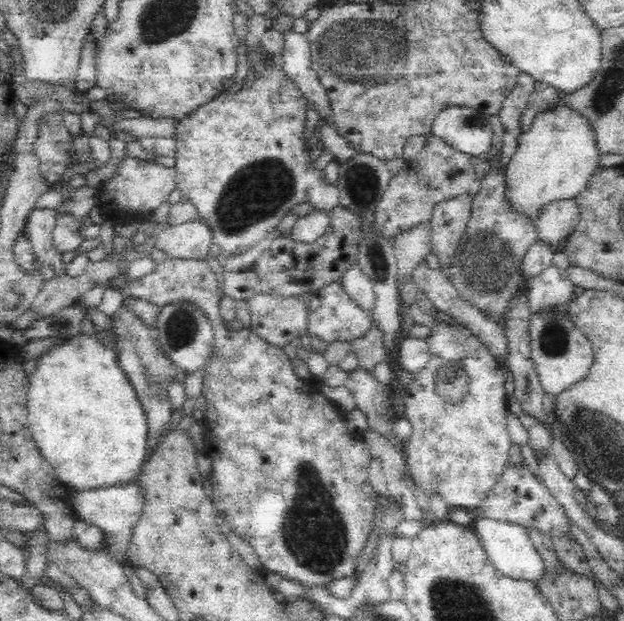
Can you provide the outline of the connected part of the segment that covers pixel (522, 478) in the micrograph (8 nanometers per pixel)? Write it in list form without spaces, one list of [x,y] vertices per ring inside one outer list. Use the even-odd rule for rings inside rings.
[[[507,467],[498,488],[490,493],[489,501],[495,501],[495,507],[485,507],[481,504],[479,509],[472,510],[477,511],[473,513],[475,518],[491,517],[491,519],[503,519],[517,523],[524,521],[525,524],[537,526],[547,533],[555,535],[568,533],[569,525],[563,506],[545,485],[534,478],[527,467],[518,469]]]

